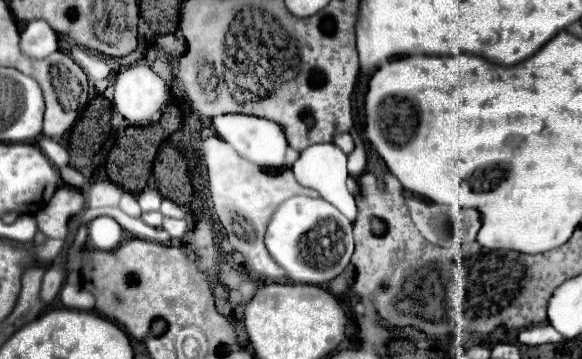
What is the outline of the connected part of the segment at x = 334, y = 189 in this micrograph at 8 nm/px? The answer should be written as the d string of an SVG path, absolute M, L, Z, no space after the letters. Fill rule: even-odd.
M308 146L300 152L300 158L294 162L292 172L302 186L314 188L324 200L334 204L344 216L354 222L354 196L348 192L348 186L340 184L340 170L334 170L334 158L324 158L324 152L312 152L312 148Z

